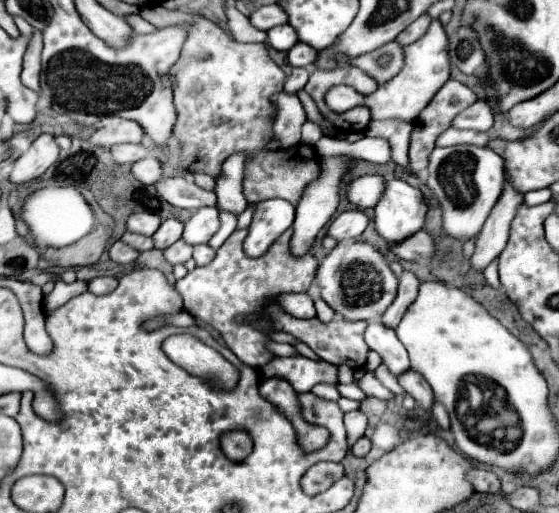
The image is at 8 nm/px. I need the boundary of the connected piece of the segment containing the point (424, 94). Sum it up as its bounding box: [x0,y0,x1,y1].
[327,21,449,121]

